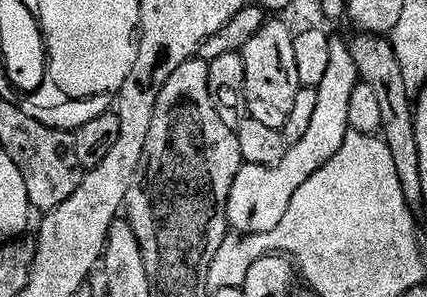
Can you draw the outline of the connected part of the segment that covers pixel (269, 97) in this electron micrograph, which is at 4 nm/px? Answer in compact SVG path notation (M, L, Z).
M269 19L262 30L246 42L242 55L246 62L249 117L262 122L262 126L283 130L301 86L298 82L298 65L294 63L294 32L280 20L283 19Z

